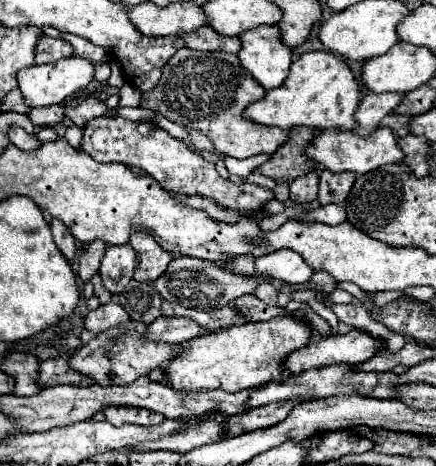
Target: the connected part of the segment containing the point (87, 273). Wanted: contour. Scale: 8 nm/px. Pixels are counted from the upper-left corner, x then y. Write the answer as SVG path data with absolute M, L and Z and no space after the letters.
M94 240L94 242L88 244L84 256L80 258L80 268L78 268L78 274L80 274L80 278L82 278L84 282L90 280L90 278L98 272L98 264L100 264L102 254L104 254L106 248L108 248L108 246L106 246L102 240Z

